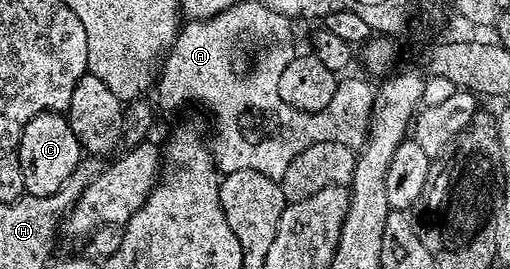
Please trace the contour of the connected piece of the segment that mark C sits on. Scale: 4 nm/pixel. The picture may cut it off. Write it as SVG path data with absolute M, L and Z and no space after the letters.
M42 113L29 119L29 123L25 123L25 131L21 131L17 152L28 197L44 197L61 191L61 187L65 187L65 179L73 175L84 156L77 143L77 135L73 135L73 127L69 127L66 116L61 113Z

